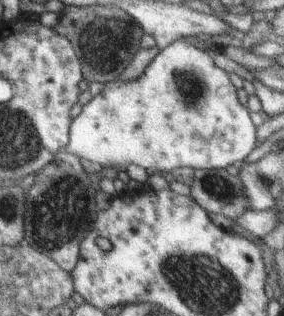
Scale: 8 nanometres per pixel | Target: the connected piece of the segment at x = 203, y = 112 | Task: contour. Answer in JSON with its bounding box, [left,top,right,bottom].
[65,39,262,173]

